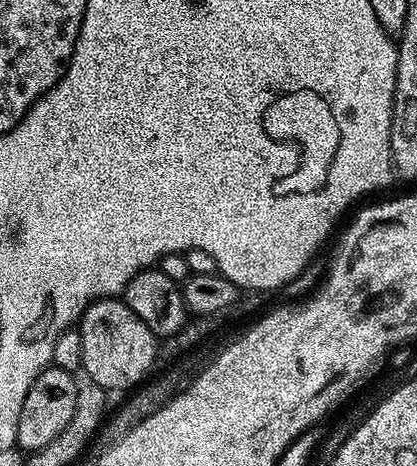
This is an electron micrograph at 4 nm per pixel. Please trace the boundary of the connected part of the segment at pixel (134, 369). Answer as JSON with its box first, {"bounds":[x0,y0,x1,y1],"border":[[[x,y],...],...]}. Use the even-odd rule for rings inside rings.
{"bounds":[80,298,159,390],"border":[[[111,298],[90,304],[80,321],[82,367],[85,379],[101,388],[133,390],[151,375],[150,367],[158,360],[159,341],[149,328],[126,305],[125,299]],[[147,375],[147,376],[146,376]],[[146,376],[146,377],[145,377]]]}

